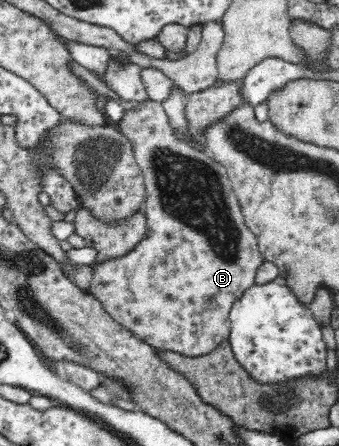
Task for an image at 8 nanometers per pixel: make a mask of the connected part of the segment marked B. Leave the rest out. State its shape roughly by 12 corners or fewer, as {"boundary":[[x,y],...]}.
{"boundary":[[161,104],[112,125],[148,230],[90,293],[158,352],[198,358],[262,253],[226,171]]}

